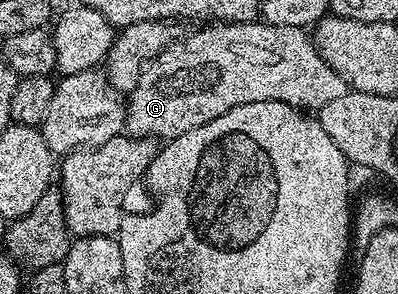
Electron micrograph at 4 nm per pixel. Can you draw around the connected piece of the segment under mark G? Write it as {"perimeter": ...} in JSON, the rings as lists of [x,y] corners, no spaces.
{"perimeter":[[[220,23],[203,27],[191,36],[180,37],[165,47],[160,55],[140,70],[137,85],[129,92],[126,104],[126,134],[136,140],[170,141],[189,129],[197,129],[229,109],[253,101],[281,101],[296,109],[318,109],[337,101],[347,92],[347,82],[327,64],[315,47],[314,38],[304,28],[253,23]]]}

